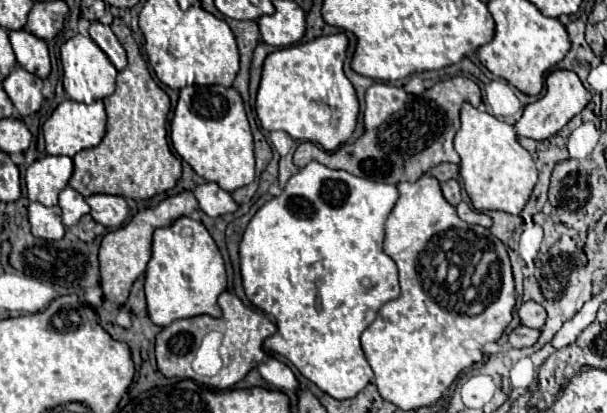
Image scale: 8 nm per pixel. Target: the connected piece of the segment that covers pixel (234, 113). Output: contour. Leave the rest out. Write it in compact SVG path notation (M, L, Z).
M184 87L170 121L170 139L176 153L206 181L214 181L226 191L240 189L254 181L256 167L252 131L242 97L234 87Z

